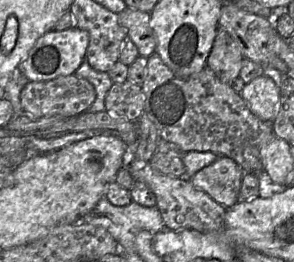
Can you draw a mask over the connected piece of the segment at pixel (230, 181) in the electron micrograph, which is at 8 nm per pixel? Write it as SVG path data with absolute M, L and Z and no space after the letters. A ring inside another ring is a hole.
M219 156L211 165L196 172L189 181L194 187L229 209L239 201L244 173L233 159Z

